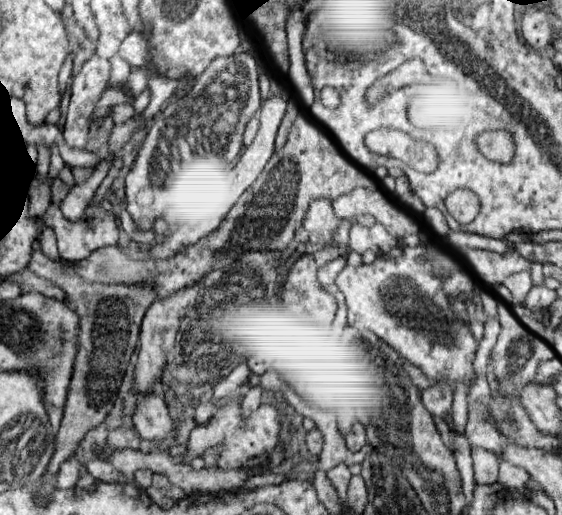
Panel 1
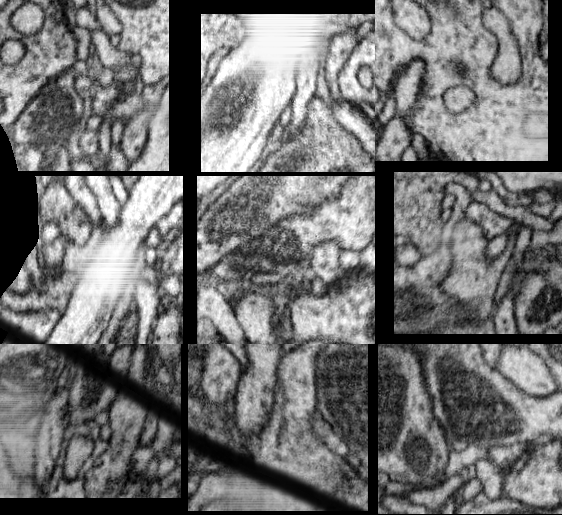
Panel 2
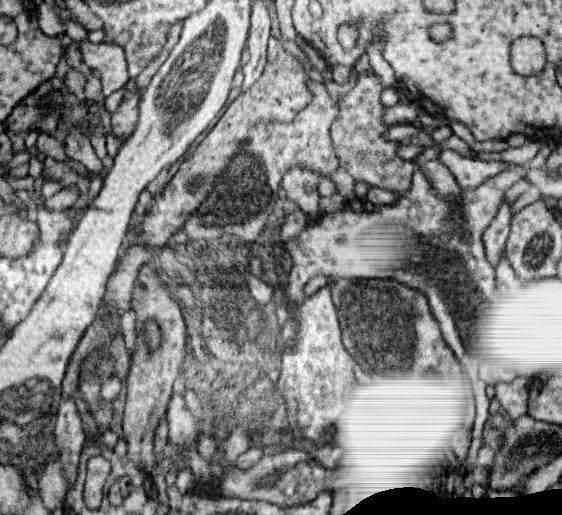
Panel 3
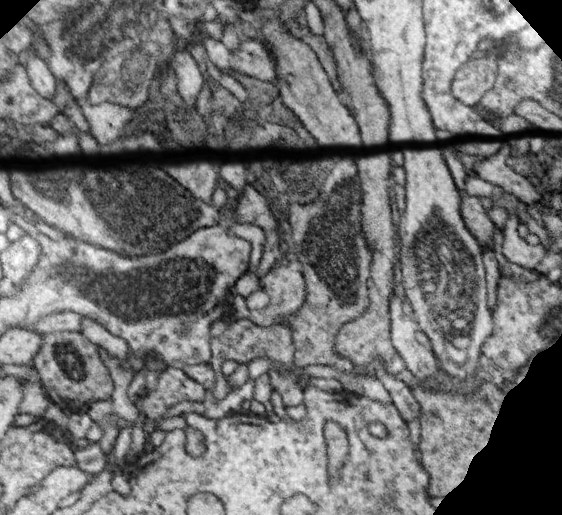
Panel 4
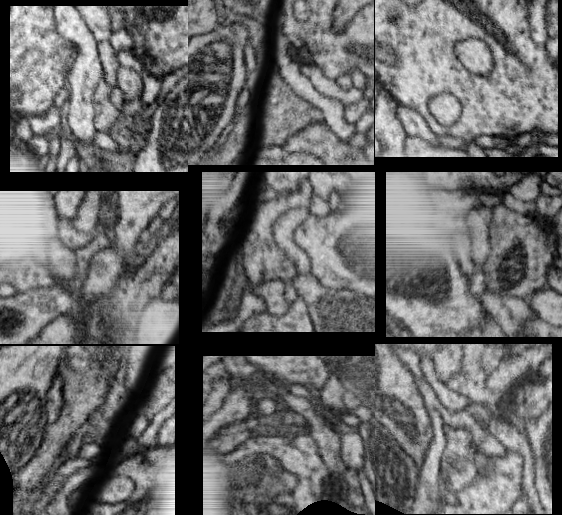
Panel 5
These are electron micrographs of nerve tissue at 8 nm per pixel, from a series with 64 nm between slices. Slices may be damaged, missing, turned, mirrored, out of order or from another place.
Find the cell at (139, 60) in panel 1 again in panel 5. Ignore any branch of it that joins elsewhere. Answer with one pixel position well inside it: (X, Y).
(122, 41)

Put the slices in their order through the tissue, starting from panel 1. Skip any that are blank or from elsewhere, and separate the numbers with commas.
1, 5, 4, 3, 2

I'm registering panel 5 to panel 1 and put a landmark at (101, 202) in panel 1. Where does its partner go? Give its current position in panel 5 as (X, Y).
(95, 195)

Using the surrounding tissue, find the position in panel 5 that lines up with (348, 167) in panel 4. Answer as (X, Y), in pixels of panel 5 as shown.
(213, 238)

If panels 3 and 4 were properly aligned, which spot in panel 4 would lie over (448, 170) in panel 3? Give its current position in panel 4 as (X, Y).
(191, 377)

